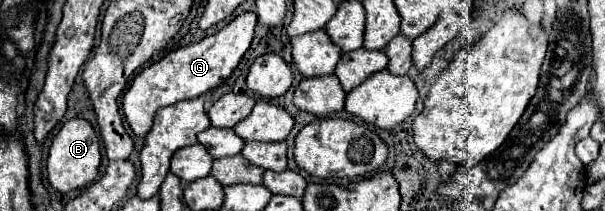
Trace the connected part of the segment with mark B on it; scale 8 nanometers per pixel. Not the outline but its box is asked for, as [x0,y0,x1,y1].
[47,117,101,193]

